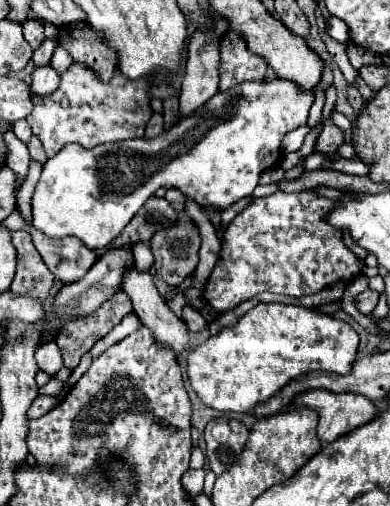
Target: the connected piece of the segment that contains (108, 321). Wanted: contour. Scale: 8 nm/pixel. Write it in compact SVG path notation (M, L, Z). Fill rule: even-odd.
M117 292L89 318L67 322L55 338L65 366L73 370L79 364L79 358L89 352L97 340L107 336L107 332L113 330L127 314L131 314L131 310L131 298L125 292Z

